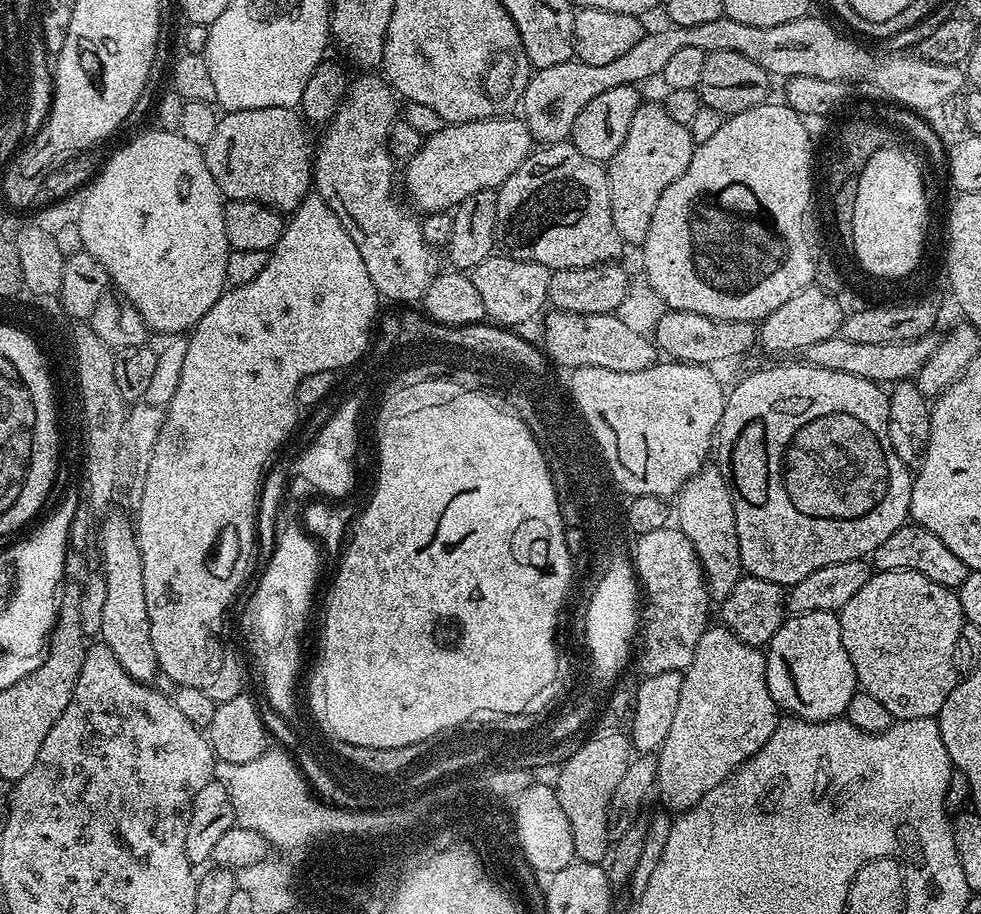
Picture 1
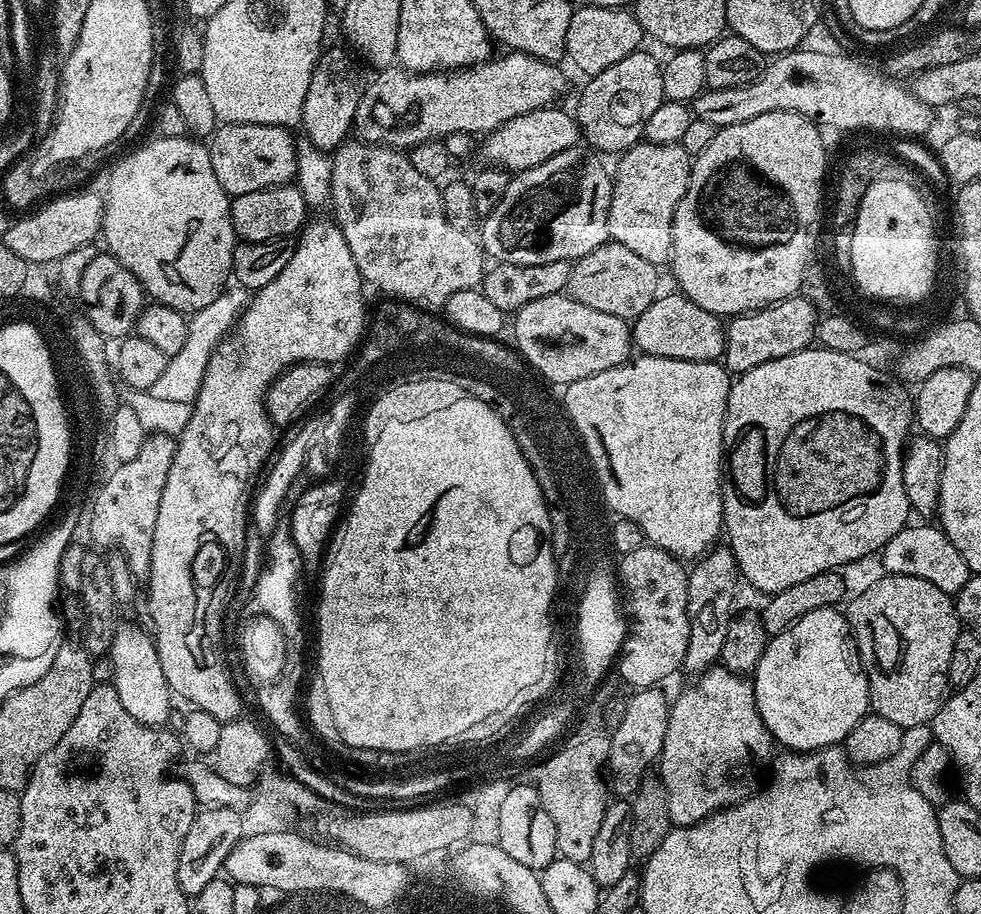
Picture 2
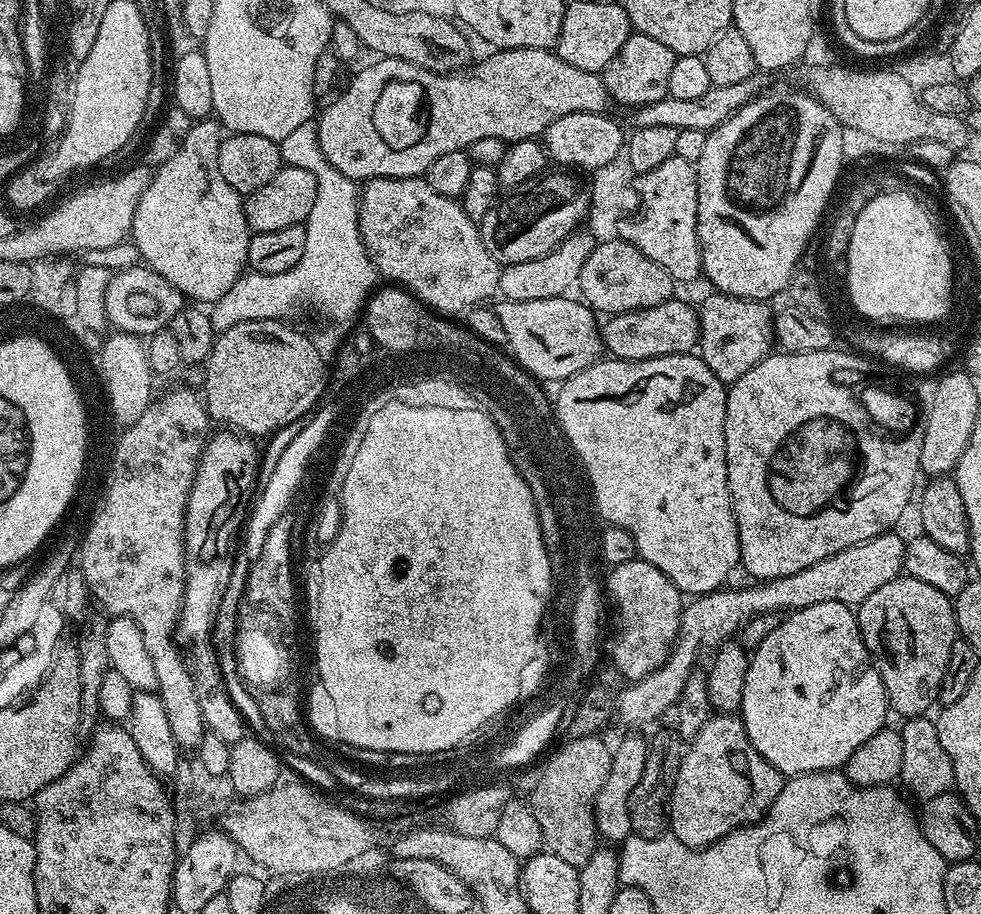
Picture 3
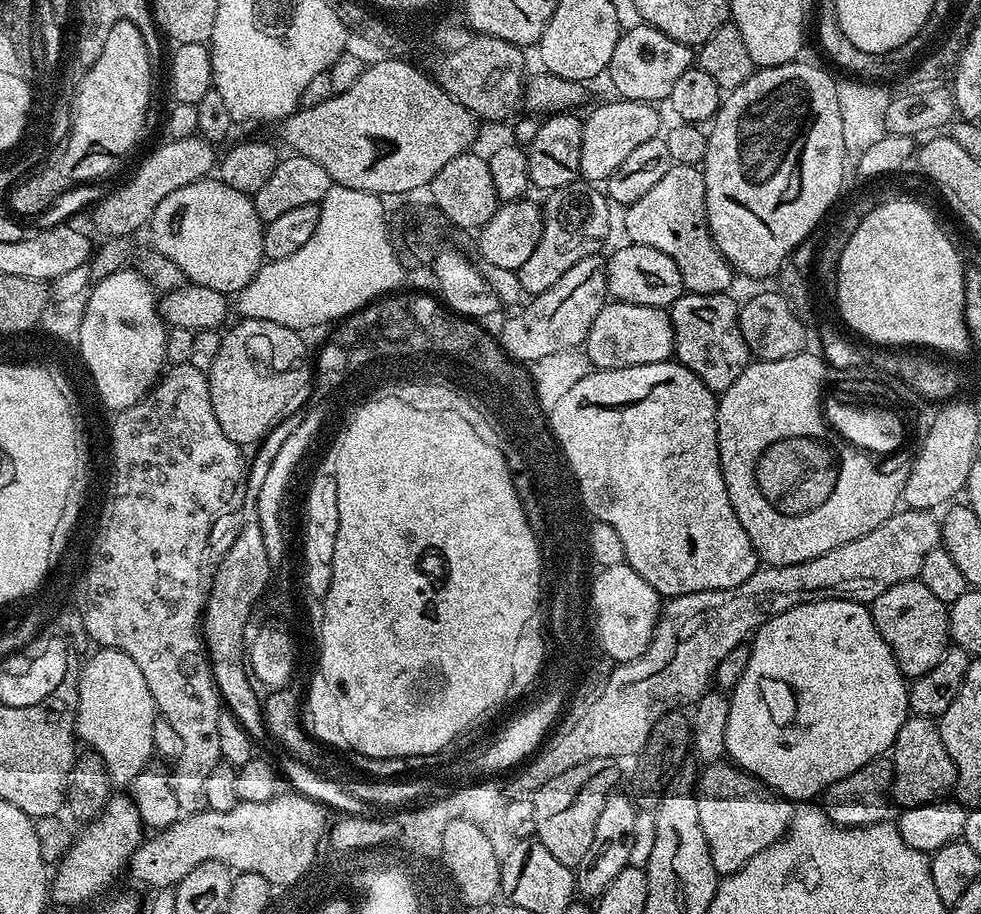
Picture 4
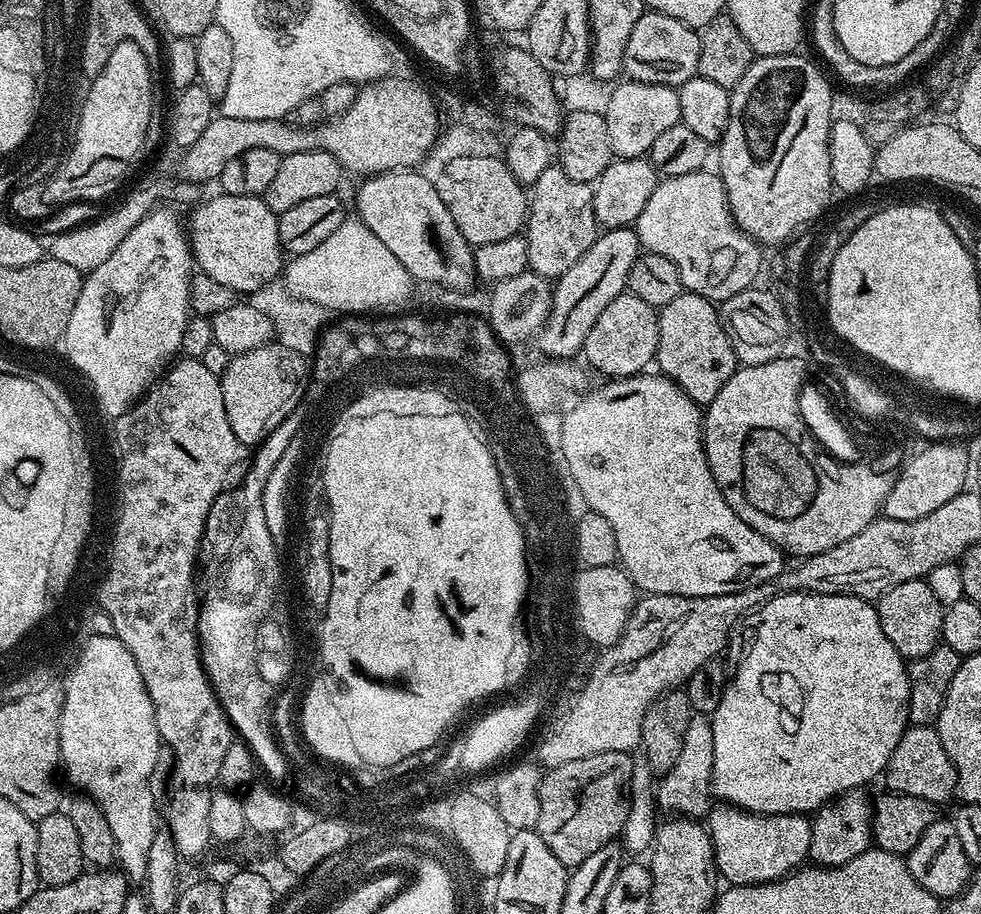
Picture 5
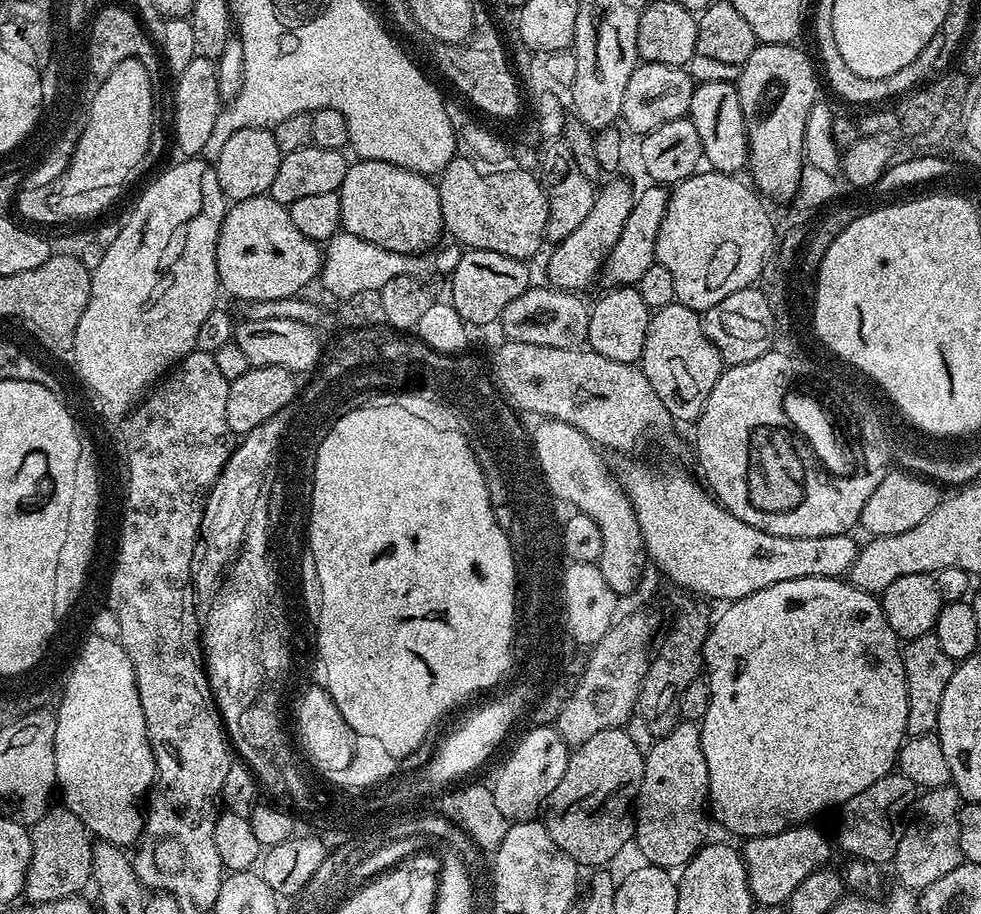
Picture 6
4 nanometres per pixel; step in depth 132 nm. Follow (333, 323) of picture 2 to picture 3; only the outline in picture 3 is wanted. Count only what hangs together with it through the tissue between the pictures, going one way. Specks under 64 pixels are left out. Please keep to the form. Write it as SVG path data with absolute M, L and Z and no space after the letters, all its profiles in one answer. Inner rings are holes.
M220 430L213 435L204 452L190 490L184 515L184 601L180 621L176 624L176 642L180 645L198 690L198 706L202 706L204 727L218 734L229 746L245 739L244 715L234 706L224 685L216 648L212 644L212 628L220 598L232 577L232 543L241 531L254 500L252 487L258 481L258 448L249 437L235 430Z

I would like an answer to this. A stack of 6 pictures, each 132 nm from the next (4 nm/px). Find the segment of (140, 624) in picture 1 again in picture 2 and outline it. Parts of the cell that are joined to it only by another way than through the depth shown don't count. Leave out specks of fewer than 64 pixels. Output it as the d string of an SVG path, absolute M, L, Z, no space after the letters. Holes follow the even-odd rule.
M122 623L115 629L110 651L112 675L110 683L116 689L118 702L126 706L130 718L136 718L148 728L160 728L168 720L174 693L169 690L166 674L162 674L162 662L158 662L158 650L153 637L136 624Z

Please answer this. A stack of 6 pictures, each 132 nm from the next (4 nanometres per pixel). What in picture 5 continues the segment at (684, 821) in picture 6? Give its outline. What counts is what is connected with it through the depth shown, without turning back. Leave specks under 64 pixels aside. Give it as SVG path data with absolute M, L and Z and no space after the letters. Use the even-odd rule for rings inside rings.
M694 714L690 718L690 726L686 726L686 738L682 738L682 754L678 754L678 762L670 766L670 770L659 777L654 788L656 807L661 813L675 814L680 818L704 818L710 811L714 796L710 791L712 786L712 771L714 770L714 730L712 721L707 715Z

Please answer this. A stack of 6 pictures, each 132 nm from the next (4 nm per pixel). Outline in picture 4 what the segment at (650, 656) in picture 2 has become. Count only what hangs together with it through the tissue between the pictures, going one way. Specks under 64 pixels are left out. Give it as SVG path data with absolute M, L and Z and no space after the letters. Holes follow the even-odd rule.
M627 562L600 568L597 575L600 580L597 580L595 597L590 603L591 615L596 615L595 643L609 661L623 662L638 658L650 646L652 635L656 633L656 623L660 621L662 611L662 597L654 590L654 586L650 586L650 582L646 582L646 578L642 578L642 574L638 574L638 570L634 570Z

